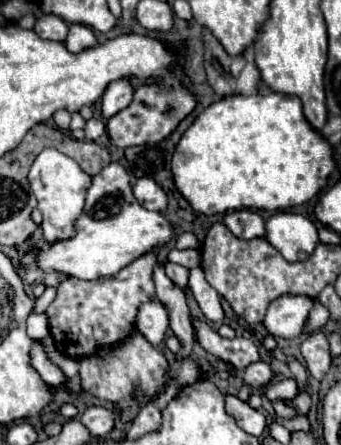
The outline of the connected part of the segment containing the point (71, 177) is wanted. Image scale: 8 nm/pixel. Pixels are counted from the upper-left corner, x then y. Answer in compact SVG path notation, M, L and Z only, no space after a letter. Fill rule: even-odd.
M43 149L31 165L29 171L31 189L39 201L37 209L43 215L43 237L47 243L67 241L75 237L75 219L81 215L85 205L85 195L91 185L91 177L73 161L57 149Z

